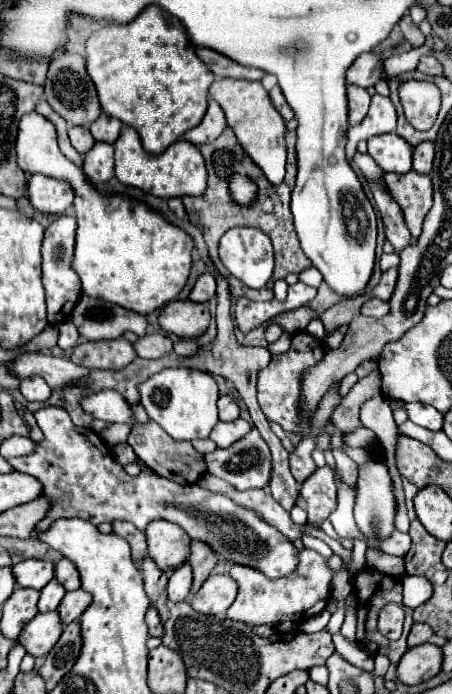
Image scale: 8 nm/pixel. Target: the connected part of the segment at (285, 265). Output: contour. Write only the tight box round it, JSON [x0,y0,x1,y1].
[181,128,311,300]

